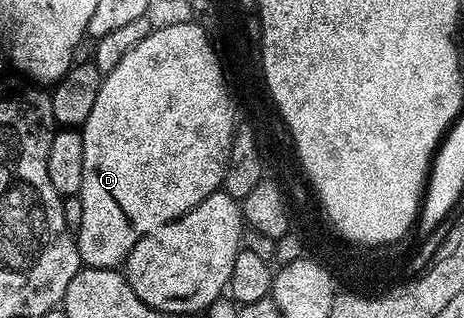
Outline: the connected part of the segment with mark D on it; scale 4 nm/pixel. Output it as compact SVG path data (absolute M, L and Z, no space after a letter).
M185 20L178 21L175 25L162 25L159 29L158 26L151 28L150 34L140 39L140 43L136 43L136 47L132 47L132 51L128 51L128 55L124 55L124 59L120 59L120 63L116 63L116 67L112 67L112 71L103 76L100 95L96 95L96 104L88 114L88 119L80 126L84 139L84 183L80 194L84 215L76 231L76 240L78 254L87 269L118 269L141 237L156 231L156 227L164 227L164 223L183 217L189 209L208 199L208 195L223 188L235 130L230 119L230 101L226 99L226 89L223 89L223 72L220 71L223 61L214 49L214 42L205 28L193 20Z

